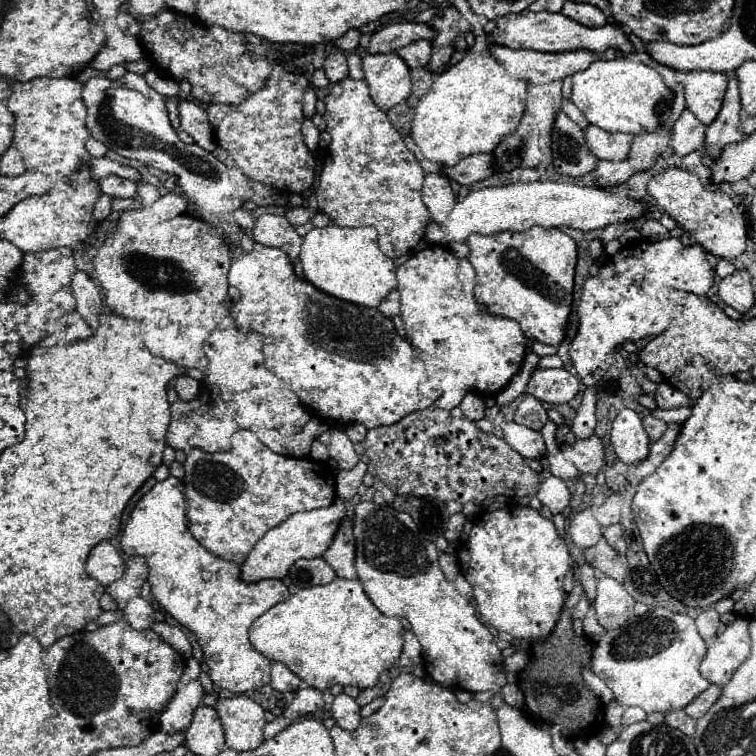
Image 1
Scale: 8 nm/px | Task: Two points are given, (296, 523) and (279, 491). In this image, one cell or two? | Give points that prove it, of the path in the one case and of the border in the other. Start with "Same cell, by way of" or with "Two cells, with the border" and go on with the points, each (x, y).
Two cells, with the border (250, 552), (251, 548), (257, 544), (267, 530), (277, 526), (284, 519), (289, 518), (291, 514), (303, 510), (326, 508), (338, 499)

